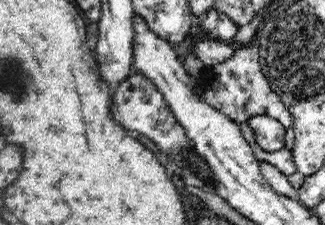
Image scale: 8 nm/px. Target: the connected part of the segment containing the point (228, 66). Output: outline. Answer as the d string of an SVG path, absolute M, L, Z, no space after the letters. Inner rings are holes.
M250 44L245 47L236 47L236 51L226 61L204 69L197 78L197 82L202 90L200 93L202 99L240 126L242 136L252 147L259 162L267 161L270 165L277 167L284 175L292 175L297 172L292 155L295 143L292 114L288 111L287 105L280 100L280 96L272 90L268 78L264 75L260 65L258 46ZM261 115L274 118L285 127L285 147L282 150L266 152L261 149L259 139L250 126L250 119Z

